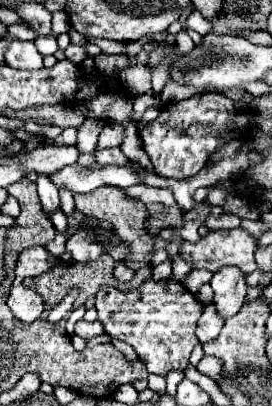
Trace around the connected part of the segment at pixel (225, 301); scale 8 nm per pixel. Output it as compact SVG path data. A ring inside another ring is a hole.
M226 267L214 273L210 281L214 289L214 307L222 317L232 317L246 301L246 275L238 267Z

